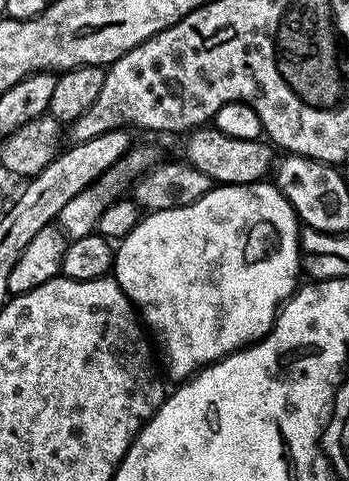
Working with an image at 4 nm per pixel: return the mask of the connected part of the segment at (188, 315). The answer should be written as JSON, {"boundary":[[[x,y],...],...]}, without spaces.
{"boundary":[[[274,182],[215,185],[209,193],[205,193],[205,197],[201,197],[201,201],[193,201],[193,205],[181,205],[181,209],[165,209],[144,214],[135,228],[124,239],[118,240],[114,248],[113,277],[132,304],[141,309],[142,322],[149,328],[150,334],[154,338],[156,335],[163,342],[164,364],[162,363],[162,366],[165,368],[166,378],[186,381],[195,372],[208,367],[210,363],[216,363],[219,359],[224,359],[226,355],[232,355],[234,351],[240,351],[243,347],[259,342],[271,332],[271,327],[276,317],[279,316],[279,308],[295,294],[301,283],[301,224],[295,216],[293,205],[289,205],[289,201],[279,192]]]}

